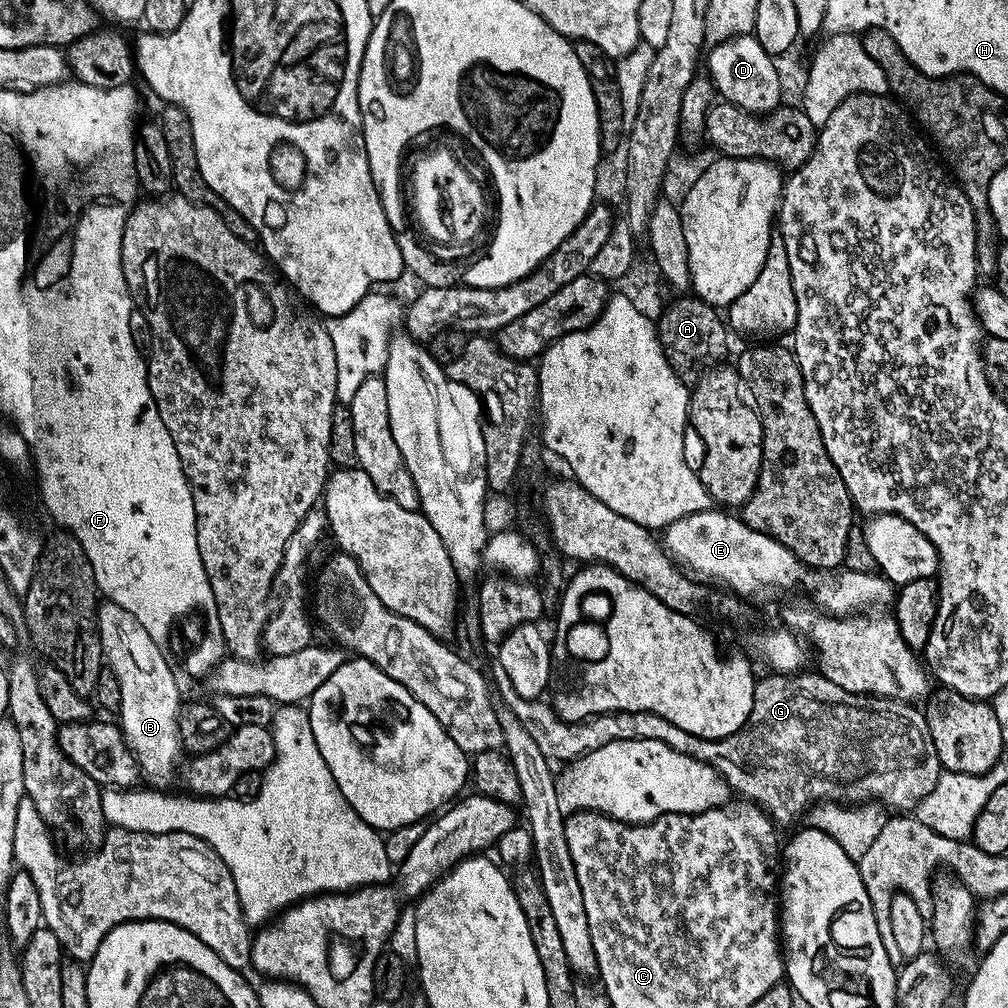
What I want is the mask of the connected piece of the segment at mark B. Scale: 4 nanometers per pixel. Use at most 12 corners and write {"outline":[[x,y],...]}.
{"outline":[[97,607],[118,723],[149,785],[182,757],[182,697],[165,649],[130,610]]}

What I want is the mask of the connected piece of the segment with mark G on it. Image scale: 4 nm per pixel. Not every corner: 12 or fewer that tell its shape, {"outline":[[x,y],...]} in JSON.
{"outline":[[819,671],[761,675],[741,731],[649,712],[582,723],[494,688],[552,762],[653,740],[791,818],[796,799],[915,809],[927,715]]}

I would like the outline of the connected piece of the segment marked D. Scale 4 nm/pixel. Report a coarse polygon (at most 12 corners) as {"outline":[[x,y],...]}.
{"outline":[[755,35],[713,45],[721,99],[764,115],[781,105],[777,61]]}

